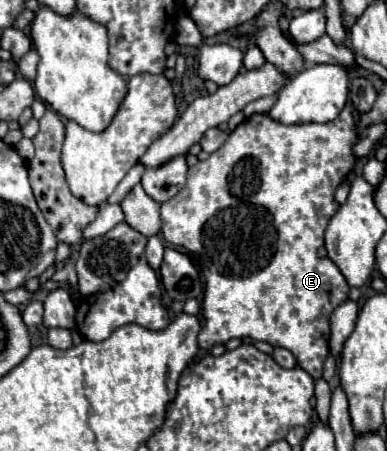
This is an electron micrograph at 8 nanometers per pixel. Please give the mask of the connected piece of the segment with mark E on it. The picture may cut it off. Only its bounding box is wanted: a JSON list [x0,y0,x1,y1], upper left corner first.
[161,103,355,379]

